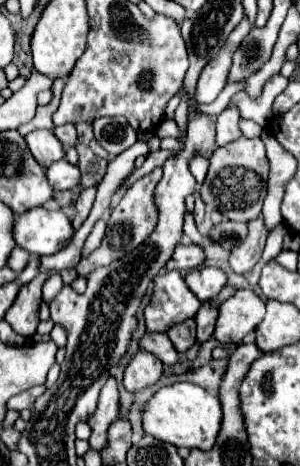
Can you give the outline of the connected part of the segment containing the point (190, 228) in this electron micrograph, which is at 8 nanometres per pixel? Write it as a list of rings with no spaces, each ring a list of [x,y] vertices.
[[[187,213],[185,215],[183,228],[185,229],[185,234],[192,239],[194,244],[200,246],[204,246],[205,244],[212,245],[212,239],[208,239],[208,237],[204,239],[203,236],[201,236],[201,234],[198,232],[192,213]]]

